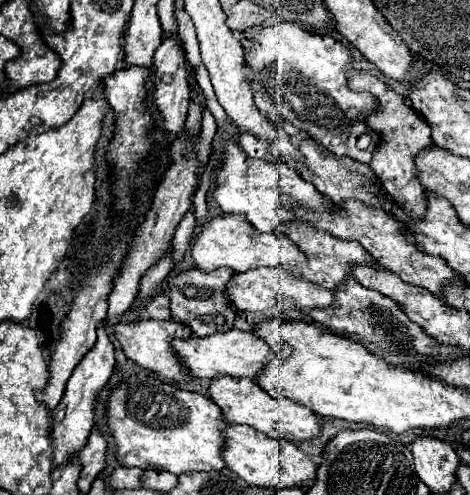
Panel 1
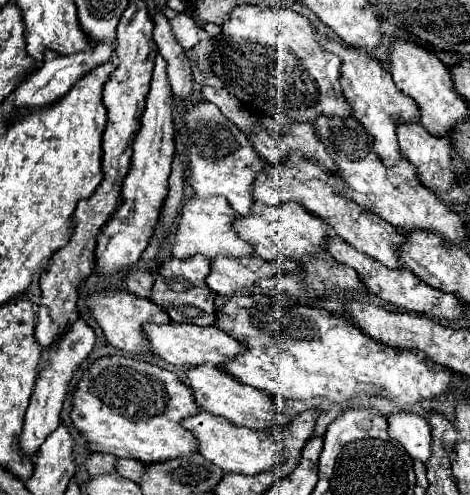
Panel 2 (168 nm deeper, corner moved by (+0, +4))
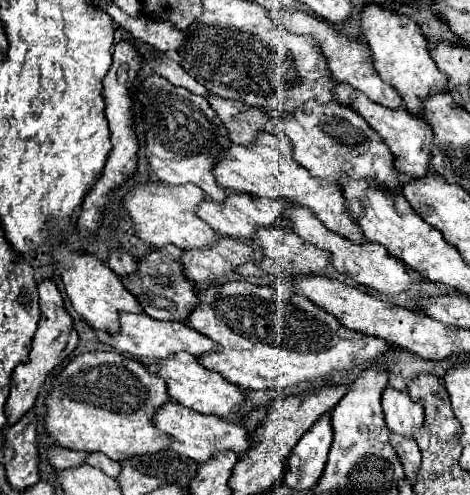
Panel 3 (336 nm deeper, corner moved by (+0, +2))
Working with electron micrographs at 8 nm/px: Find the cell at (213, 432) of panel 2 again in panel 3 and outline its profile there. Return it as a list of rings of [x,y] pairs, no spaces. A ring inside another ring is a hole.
[[[166,403],[158,409],[154,415],[154,425],[160,427],[160,431],[168,433],[172,437],[172,449],[184,457],[194,459],[196,463],[210,461],[220,451],[232,451],[238,455],[238,459],[244,459],[250,445],[248,445],[248,431],[240,423],[224,421],[220,417],[212,415],[200,415],[196,411],[188,411],[180,403]]]

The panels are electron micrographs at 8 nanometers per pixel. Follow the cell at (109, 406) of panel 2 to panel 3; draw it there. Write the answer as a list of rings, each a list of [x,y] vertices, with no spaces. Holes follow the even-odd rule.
[[[84,353],[74,357],[54,379],[50,397],[46,401],[46,419],[44,427],[52,439],[56,439],[62,447],[74,451],[88,451],[88,453],[104,453],[114,461],[124,461],[134,455],[150,455],[158,451],[170,449],[172,439],[162,433],[154,423],[152,415],[164,405],[170,403],[172,397],[168,395],[168,387],[164,379],[156,373],[150,373],[142,363],[128,359],[120,353]]]

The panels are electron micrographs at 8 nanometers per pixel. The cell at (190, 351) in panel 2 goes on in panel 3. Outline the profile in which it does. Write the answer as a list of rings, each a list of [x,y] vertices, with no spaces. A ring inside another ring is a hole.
[[[124,313],[122,331],[118,335],[112,335],[110,343],[112,343],[112,347],[116,347],[122,353],[128,353],[132,357],[148,357],[148,359],[168,359],[180,351],[186,351],[194,357],[202,357],[204,353],[220,351],[220,345],[216,345],[212,339],[198,333],[196,329],[192,329],[184,323],[174,323],[174,321],[156,321],[156,319],[148,317],[146,313],[140,313],[140,315]]]

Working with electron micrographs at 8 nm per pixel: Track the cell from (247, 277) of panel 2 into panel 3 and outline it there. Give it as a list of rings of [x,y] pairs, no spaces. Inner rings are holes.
[[[220,237],[220,241],[208,249],[184,251],[180,261],[190,281],[214,285],[228,273],[234,273],[236,267],[254,261],[254,249],[246,241],[230,241],[230,237]]]

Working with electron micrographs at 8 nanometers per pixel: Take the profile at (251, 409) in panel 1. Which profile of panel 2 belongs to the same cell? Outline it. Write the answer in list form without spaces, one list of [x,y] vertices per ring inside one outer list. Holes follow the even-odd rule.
[[[200,365],[200,367],[192,367],[186,371],[186,385],[192,387],[194,391],[194,399],[196,405],[204,411],[210,411],[214,415],[222,415],[228,421],[236,423],[236,425],[244,425],[250,429],[268,429],[272,423],[276,423],[276,409],[274,409],[274,401],[270,399],[270,395],[238,383],[232,375],[224,373],[222,369],[218,369],[216,365]]]

